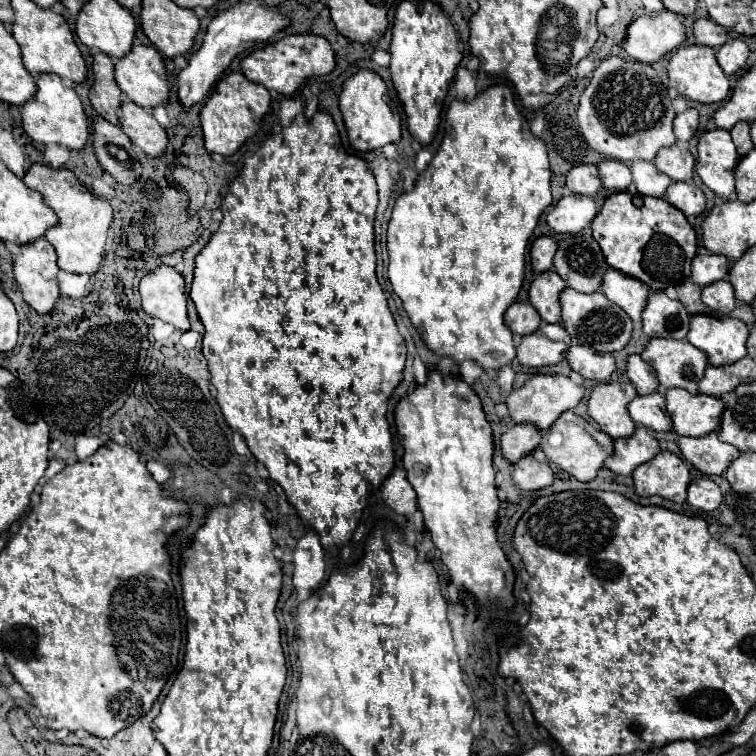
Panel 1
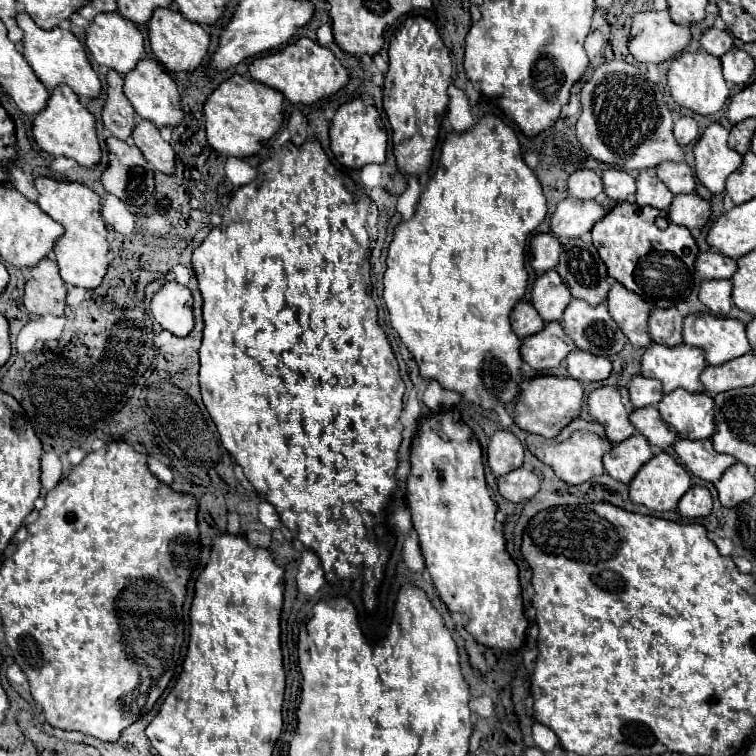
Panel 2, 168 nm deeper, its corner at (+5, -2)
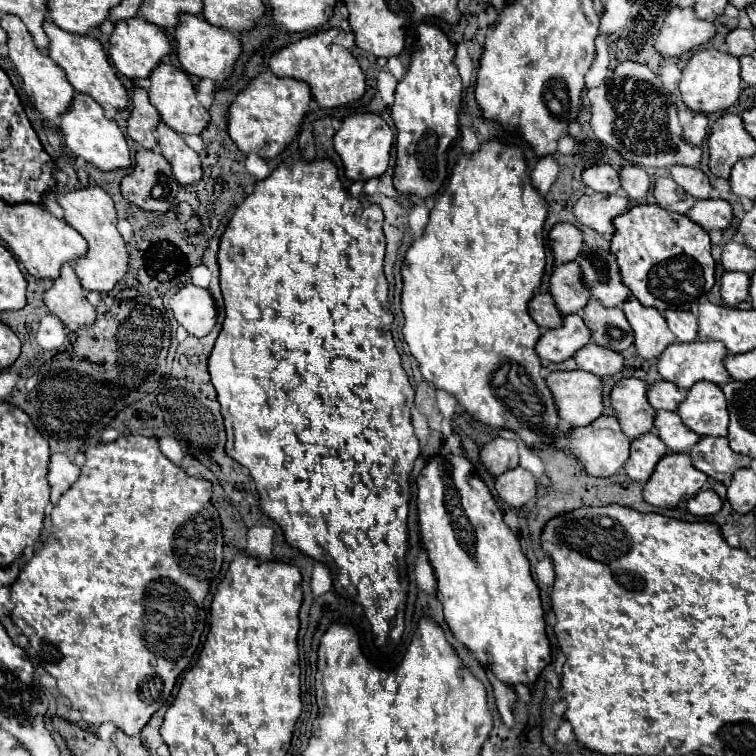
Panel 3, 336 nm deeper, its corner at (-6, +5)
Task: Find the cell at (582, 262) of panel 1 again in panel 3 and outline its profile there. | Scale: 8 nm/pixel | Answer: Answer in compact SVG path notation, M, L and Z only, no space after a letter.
M587 250L587 254L577 258L577 262L583 272L583 282L603 306L619 306L631 296L631 290L621 282L617 260L609 252Z

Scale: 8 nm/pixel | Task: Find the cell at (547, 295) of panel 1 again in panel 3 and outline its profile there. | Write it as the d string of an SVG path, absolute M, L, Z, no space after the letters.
M575 260L555 268L551 276L551 296L555 298L557 308L563 314L579 312L585 308L585 304L591 298L591 292L583 284L581 268Z

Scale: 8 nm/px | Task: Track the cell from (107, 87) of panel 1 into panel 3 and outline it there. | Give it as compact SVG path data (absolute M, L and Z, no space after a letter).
M135 86L133 90L133 112L131 118L127 122L127 132L129 136L139 142L143 148L153 150L157 146L157 138L155 138L155 128L159 126L161 116L155 110L155 106L149 102L149 94Z

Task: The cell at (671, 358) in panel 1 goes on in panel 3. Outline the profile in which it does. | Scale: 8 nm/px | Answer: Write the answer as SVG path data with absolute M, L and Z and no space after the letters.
M695 340L695 342L689 342L689 344L675 342L675 344L667 346L667 350L661 354L659 372L665 380L673 382L675 386L679 386L683 390L689 390L699 380L725 384L725 382L729 382L729 374L723 366L725 356L727 356L727 348L723 346L723 342L703 342L703 340Z

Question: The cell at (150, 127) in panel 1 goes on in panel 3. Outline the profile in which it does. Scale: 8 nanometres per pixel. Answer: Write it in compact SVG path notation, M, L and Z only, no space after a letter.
M163 122L155 130L157 140L159 140L159 150L161 154L169 160L173 174L179 184L197 184L203 176L201 160L195 150L191 150L183 136L165 126Z

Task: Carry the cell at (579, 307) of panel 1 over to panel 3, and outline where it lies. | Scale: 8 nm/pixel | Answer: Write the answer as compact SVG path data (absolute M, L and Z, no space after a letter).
M591 298L581 316L595 344L615 352L623 352L633 344L633 330L621 308L605 308L597 298Z

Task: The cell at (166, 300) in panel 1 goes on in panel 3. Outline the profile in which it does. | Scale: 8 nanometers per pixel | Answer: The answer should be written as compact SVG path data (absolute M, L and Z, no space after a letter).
M183 290L171 298L171 308L175 312L175 320L197 338L207 336L217 324L217 310L211 294L189 294L191 290Z

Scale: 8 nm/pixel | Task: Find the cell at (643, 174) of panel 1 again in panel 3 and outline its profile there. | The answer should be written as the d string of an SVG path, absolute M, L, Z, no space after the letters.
M659 178L653 194L661 208L677 214L687 214L695 204L695 198L691 198L681 186L677 186L673 178Z

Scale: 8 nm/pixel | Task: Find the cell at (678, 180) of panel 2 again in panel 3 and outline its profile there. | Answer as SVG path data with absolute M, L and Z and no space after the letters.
M673 166L671 178L693 198L707 200L711 198L711 184L709 178L699 168L687 168L687 166Z

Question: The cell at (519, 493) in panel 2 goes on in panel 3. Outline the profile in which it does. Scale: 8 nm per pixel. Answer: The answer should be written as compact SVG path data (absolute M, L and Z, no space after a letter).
M517 466L495 478L495 490L503 504L521 508L535 496L535 478L531 472Z

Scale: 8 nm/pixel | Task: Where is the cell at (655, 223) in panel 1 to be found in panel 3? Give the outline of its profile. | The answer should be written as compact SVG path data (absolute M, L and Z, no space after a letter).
M637 204L627 214L615 218L615 234L611 240L611 254L615 254L621 280L633 296L649 308L657 310L691 310L693 302L709 294L715 284L715 260L711 258L711 242L707 230L683 214L667 212L659 204Z

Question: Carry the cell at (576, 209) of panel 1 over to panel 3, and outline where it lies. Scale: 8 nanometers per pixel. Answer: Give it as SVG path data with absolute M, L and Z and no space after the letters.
M585 194L575 204L577 222L593 228L601 234L613 234L613 218L625 214L631 208L627 196L621 194Z

